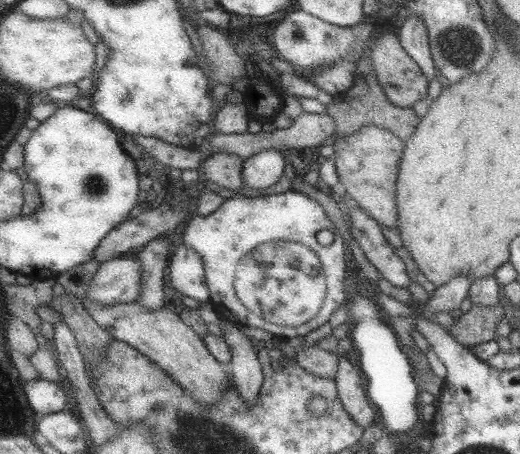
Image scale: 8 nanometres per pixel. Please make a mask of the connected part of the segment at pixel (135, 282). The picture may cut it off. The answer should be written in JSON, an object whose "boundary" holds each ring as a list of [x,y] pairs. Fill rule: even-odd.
{"boundary":[[[140,249],[101,263],[87,291],[87,300],[99,306],[129,304],[139,301],[143,289],[143,263]]]}

